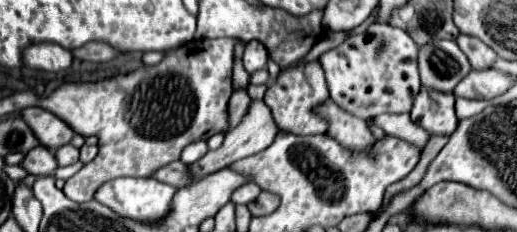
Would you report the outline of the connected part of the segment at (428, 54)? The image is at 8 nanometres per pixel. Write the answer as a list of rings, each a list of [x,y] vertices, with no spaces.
[[[429,41],[419,47],[421,85],[435,91],[453,93],[455,85],[471,71],[471,65],[455,41]]]

